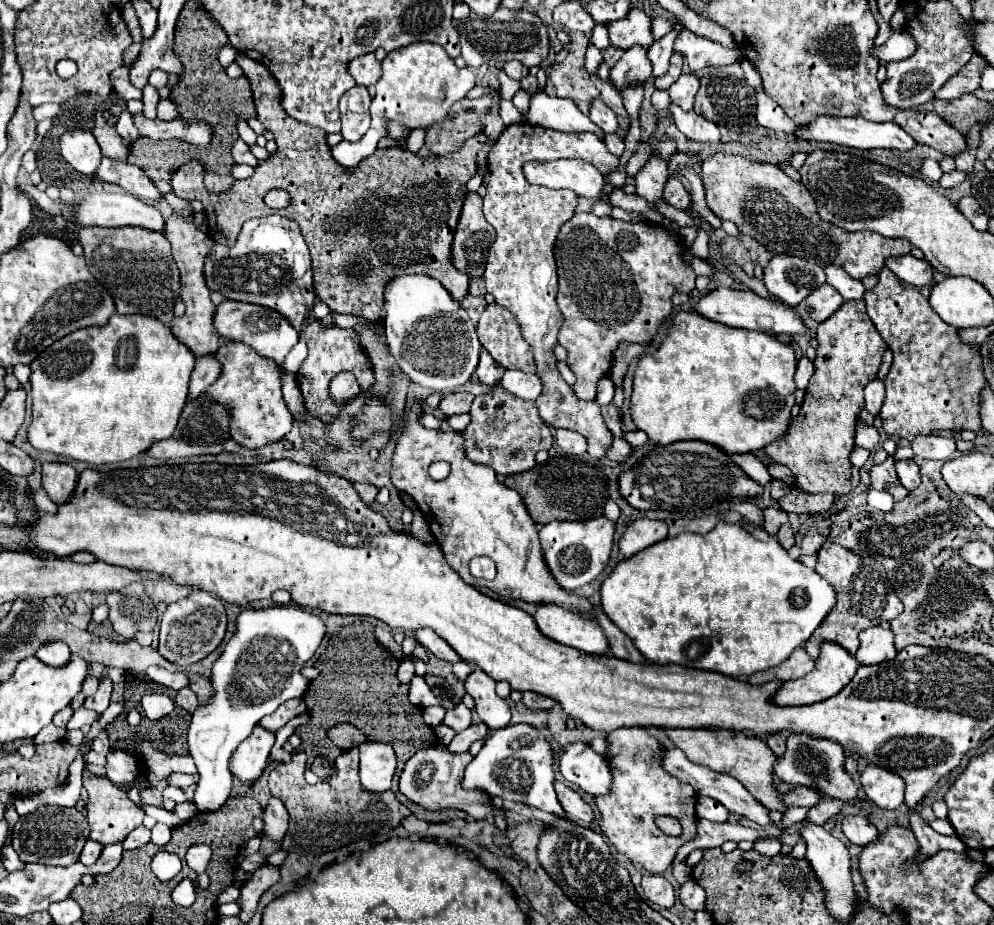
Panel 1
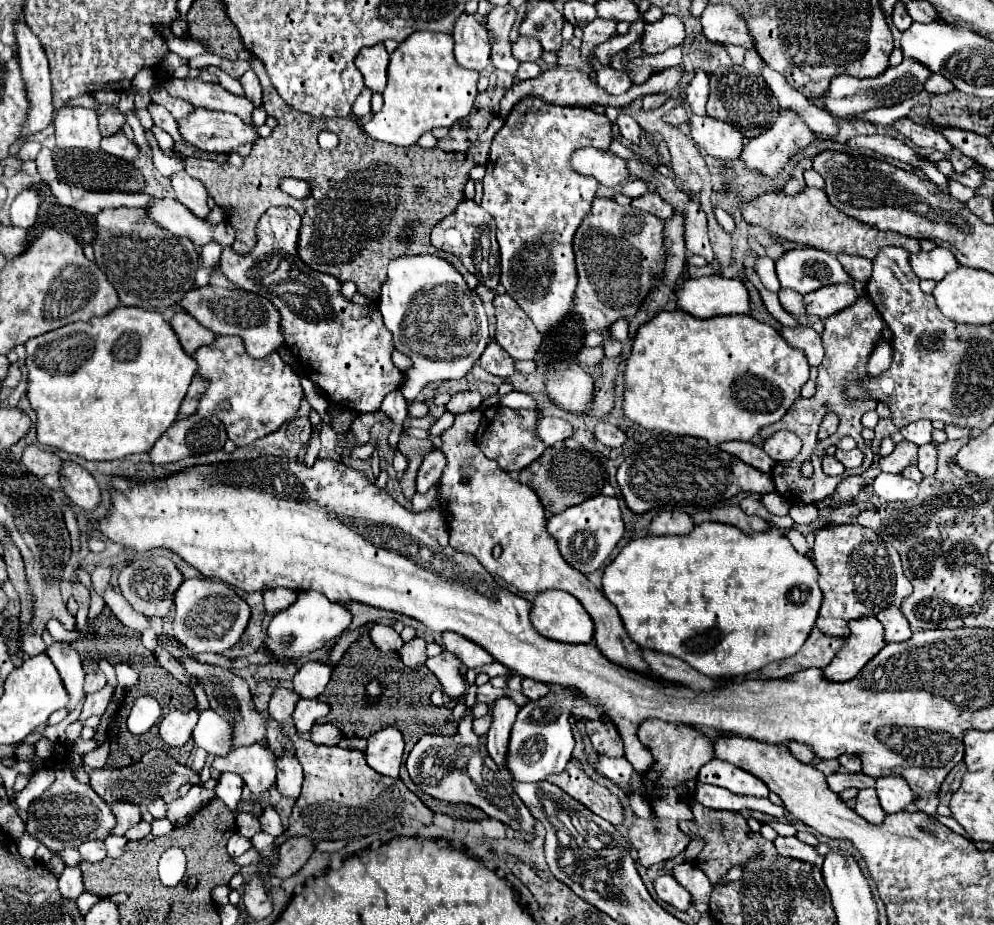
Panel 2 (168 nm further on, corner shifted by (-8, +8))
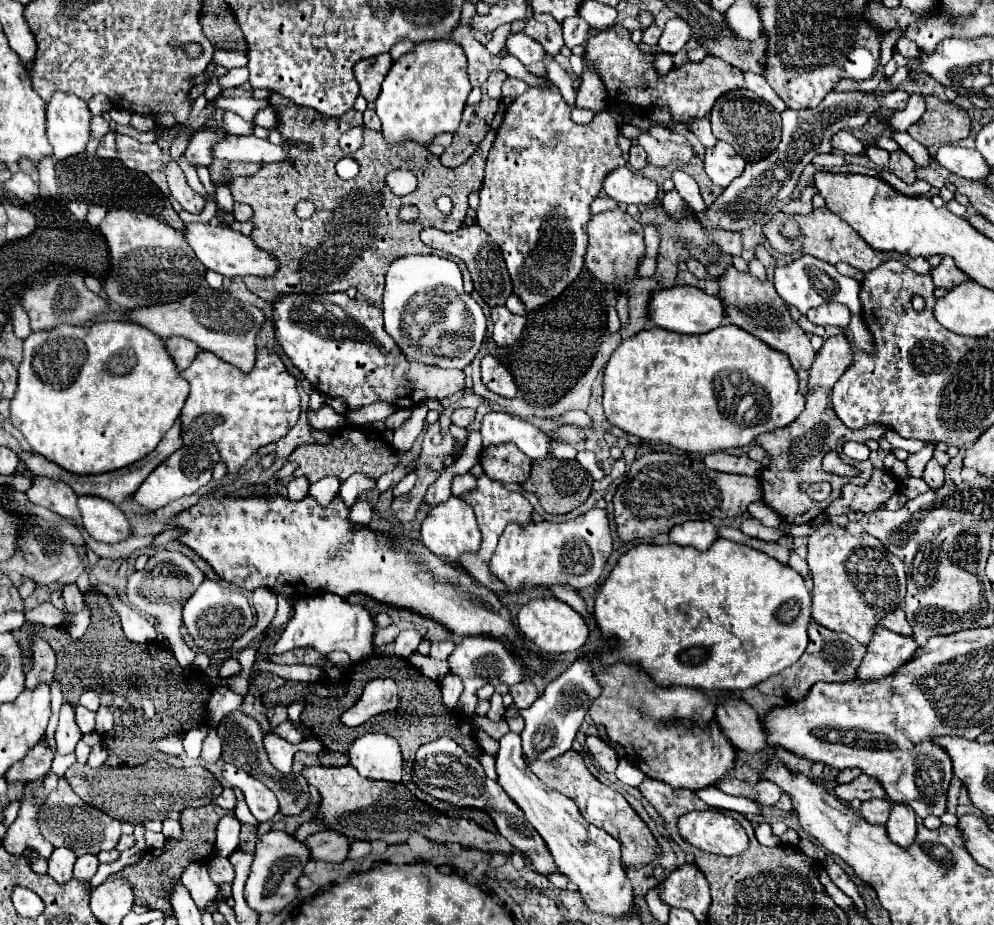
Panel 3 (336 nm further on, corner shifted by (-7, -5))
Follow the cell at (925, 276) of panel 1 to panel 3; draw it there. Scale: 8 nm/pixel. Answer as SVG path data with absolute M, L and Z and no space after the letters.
M944 256L942 262L940 262L940 266L936 270L932 270L932 278L934 278L934 282L936 282L938 288L950 290L950 288L958 286L960 282L966 282L968 280L968 274L964 274L956 266L956 262L952 262L952 258Z

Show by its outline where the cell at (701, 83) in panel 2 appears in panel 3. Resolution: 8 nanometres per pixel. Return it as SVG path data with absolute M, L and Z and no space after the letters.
M708 118L694 120L694 122L690 124L690 130L692 130L692 134L694 134L706 148L716 146L718 140L714 138L714 134L712 134L712 130L710 130L710 120L708 120Z

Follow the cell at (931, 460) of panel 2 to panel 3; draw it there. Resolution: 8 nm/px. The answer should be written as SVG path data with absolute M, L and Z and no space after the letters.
M932 458L924 470L924 482L930 486L930 488L940 488L944 484L944 468Z

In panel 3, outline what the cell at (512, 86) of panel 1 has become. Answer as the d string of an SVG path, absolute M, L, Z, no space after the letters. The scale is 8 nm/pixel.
M500 70L492 71L486 82L486 94L492 98L501 98L501 87L504 80L506 80L506 74L502 74Z

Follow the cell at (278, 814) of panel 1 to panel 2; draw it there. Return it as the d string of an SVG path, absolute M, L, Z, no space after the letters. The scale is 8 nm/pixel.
M293 753L277 757L277 791L283 797L297 799L303 785L303 771Z

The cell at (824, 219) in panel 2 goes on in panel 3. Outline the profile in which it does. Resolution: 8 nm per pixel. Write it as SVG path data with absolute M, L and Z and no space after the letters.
M818 208L812 210L806 216L792 216L792 214L784 214L780 212L780 216L776 214L766 226L764 226L764 234L770 240L772 248L776 252L782 254L812 254L814 258L822 258L828 264L838 264L838 262L848 262L850 266L862 270L862 272L870 272L874 268L878 268L880 264L888 262L888 260L900 260L902 264L906 264L910 270L918 272L918 274L928 274L930 272L930 264L926 258L908 258L906 254L898 254L898 252L880 252L880 250L872 250L858 234L856 230L852 230L852 226L848 226L842 218L836 218L836 214L832 214L828 208Z

